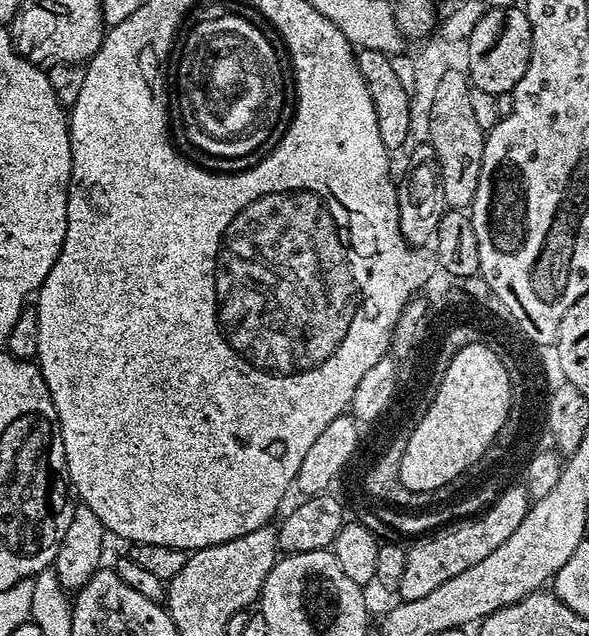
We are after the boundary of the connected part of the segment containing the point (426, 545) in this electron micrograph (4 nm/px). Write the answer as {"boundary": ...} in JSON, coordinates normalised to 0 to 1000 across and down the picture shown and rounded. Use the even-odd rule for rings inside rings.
{"boundary":[[[888,763],[869,764],[851,774],[844,783],[834,785],[832,794],[806,811],[769,818],[728,838],[705,847],[701,858],[689,863],[689,893],[683,893],[683,918],[676,934],[688,947],[716,943],[716,937],[737,931],[744,918],[757,918],[778,899],[791,899],[791,893],[805,893],[805,887],[825,881],[839,862],[847,862],[859,843],[879,832],[879,824],[893,811],[900,794],[900,781]]]}

